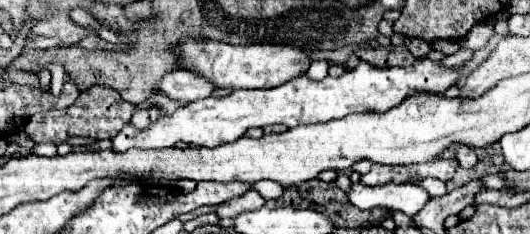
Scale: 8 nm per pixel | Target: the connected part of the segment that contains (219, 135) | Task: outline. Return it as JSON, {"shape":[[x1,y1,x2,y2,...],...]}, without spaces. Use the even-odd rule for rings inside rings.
{"shape":[[427,57,415,59,409,67,373,67,369,63,359,63,355,69,345,71,341,77,325,77,323,81,313,81,305,75,295,77,273,89,241,89,227,97,199,99,185,107,179,107,171,117,165,115,151,123,149,129,137,131,131,123,113,137,115,151,127,151,129,147,175,147,177,143,197,145,197,147,219,147,221,143,233,143,241,139,251,127,267,127,283,123,287,127,327,123,333,119,343,119,349,113,385,113,399,103,403,103,413,93,445,93,459,81,459,67,443,67]]}

